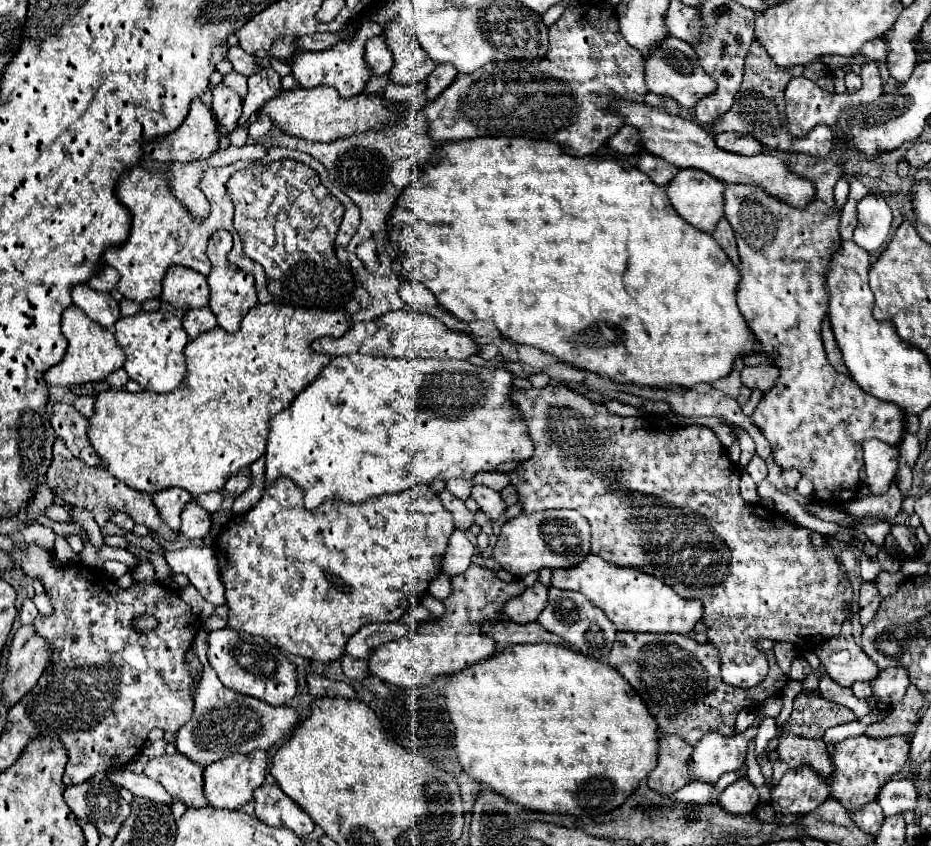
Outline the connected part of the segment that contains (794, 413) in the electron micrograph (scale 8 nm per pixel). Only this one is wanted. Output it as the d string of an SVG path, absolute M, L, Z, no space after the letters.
M791 154L789 168L817 186L817 198L803 210L791 208L753 186L725 186L725 218L735 230L741 256L737 306L761 352L771 354L773 366L779 368L777 384L763 392L751 422L765 434L773 458L783 470L797 468L815 484L813 498L841 506L851 502L859 490L861 442L877 438L885 444L901 444L905 414L891 402L881 402L863 392L851 378L829 366L821 340L821 320L829 306L825 270L829 258L841 248L839 212L833 212L833 188L841 168L809 154Z

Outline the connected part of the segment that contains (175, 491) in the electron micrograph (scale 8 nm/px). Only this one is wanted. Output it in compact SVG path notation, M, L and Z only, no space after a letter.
M165 488L157 494L153 494L153 504L157 506L157 512L161 514L163 522L171 528L171 530L179 530L181 524L181 510L187 502L191 502L193 496L181 488Z

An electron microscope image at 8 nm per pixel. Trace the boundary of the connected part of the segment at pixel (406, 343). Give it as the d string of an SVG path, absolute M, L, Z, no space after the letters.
M389 312L371 322L357 322L351 326L347 334L341 338L319 338L313 342L315 352L341 356L341 354L369 354L369 356L391 356L391 358L459 358L467 360L469 356L479 352L479 346L473 342L469 334L453 332L445 328L437 318L429 314L415 312Z

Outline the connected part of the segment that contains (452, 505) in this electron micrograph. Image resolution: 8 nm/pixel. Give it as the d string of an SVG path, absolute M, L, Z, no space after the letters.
M447 490L441 492L439 498L441 498L443 506L453 514L453 520L455 520L455 524L457 524L459 530L469 530L469 528L475 524L473 512L467 510L467 506L463 504L463 500L455 498L455 496L453 496L451 492L447 492Z

